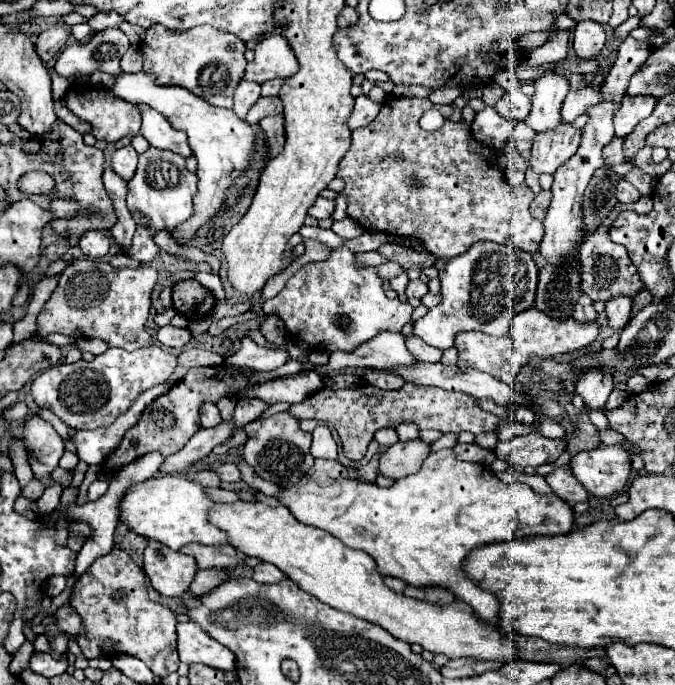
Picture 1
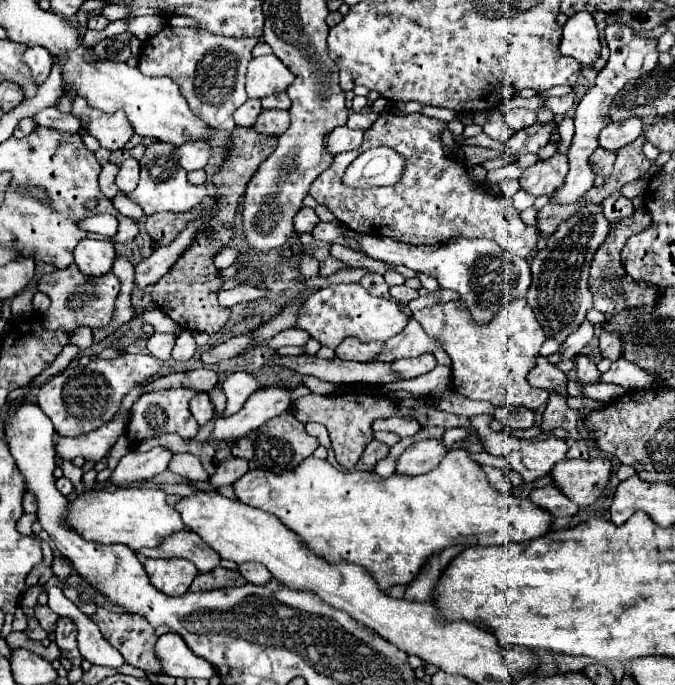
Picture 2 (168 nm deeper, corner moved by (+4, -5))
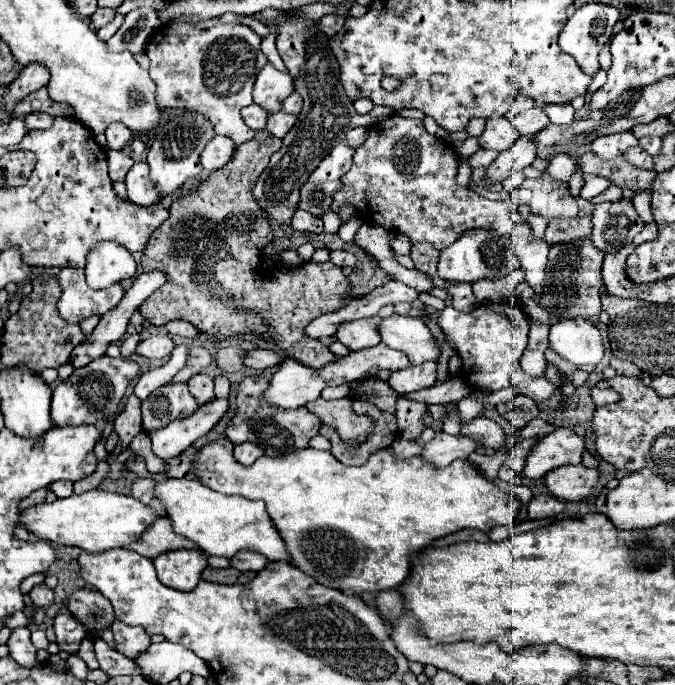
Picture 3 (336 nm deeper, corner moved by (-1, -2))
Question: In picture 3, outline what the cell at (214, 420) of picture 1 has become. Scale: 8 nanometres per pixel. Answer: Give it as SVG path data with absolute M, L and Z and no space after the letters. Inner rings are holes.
M195 374L189 378L189 392L195 396L197 404L207 404L215 398L213 394L213 378L207 374Z

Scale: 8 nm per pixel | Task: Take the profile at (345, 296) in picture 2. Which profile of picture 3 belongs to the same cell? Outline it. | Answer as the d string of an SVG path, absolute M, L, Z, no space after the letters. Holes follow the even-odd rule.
M393 314L389 318L383 318L379 332L381 332L381 340L389 348L395 348L407 354L411 366L417 366L429 360L437 362L441 356L437 340L433 338L431 330L423 324L421 318Z

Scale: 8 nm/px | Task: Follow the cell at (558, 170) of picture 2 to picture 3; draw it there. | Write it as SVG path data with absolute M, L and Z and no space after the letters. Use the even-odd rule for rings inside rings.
M547 172L537 180L525 180L513 196L517 204L527 204L533 214L543 216L545 220L577 218L579 214L575 198L569 196L567 186L553 180Z

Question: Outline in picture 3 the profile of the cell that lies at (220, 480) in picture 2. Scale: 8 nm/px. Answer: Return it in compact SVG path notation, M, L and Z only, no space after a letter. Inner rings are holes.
M237 444L235 446L235 460L243 466L253 464L263 454L263 448L257 448L257 444Z

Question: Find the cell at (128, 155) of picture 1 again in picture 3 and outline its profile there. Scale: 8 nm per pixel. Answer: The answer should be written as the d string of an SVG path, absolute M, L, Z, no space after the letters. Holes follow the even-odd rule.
M137 162L129 170L129 174L125 178L125 184L127 184L129 202L133 202L137 206L155 206L155 204L159 204L157 190L153 188L153 182L149 180L147 162Z

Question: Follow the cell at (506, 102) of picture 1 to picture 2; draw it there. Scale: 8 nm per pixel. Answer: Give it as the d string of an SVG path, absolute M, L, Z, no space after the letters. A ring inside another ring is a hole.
M512 109L504 115L506 123L514 129L514 131L520 131L528 125L534 125L536 123L536 111L530 111L530 109Z

